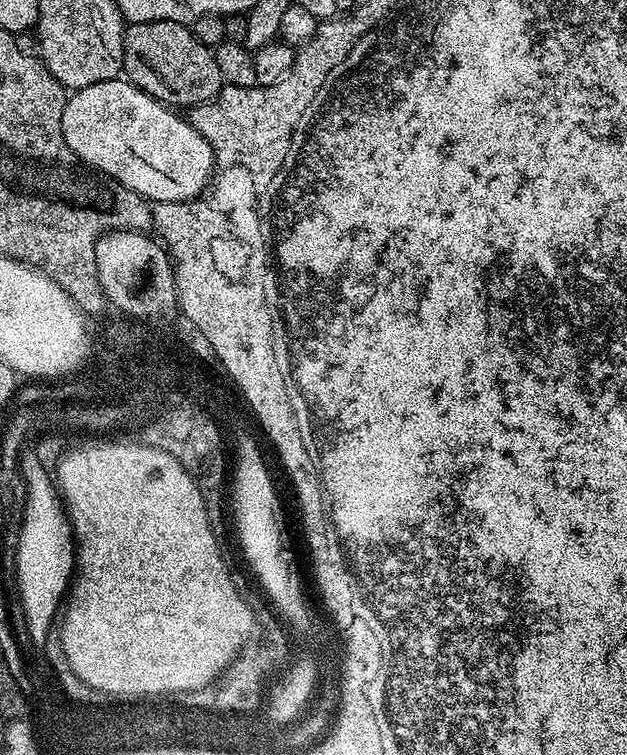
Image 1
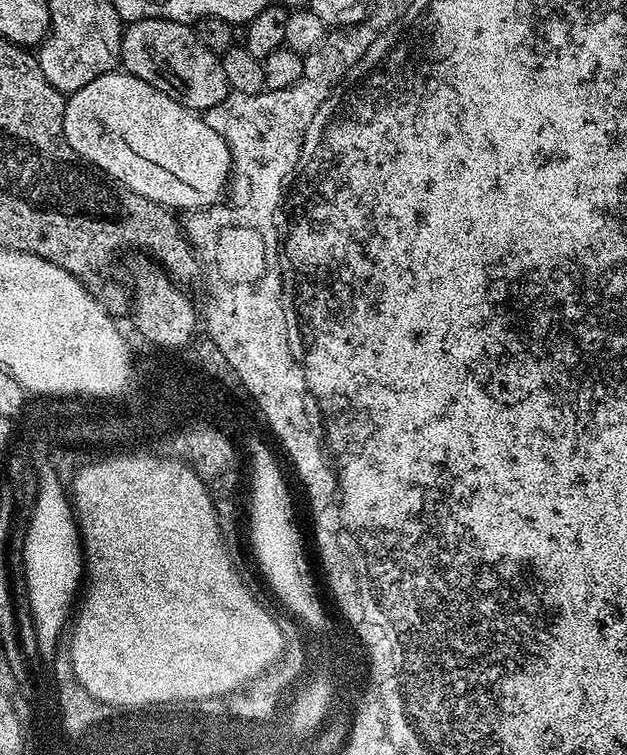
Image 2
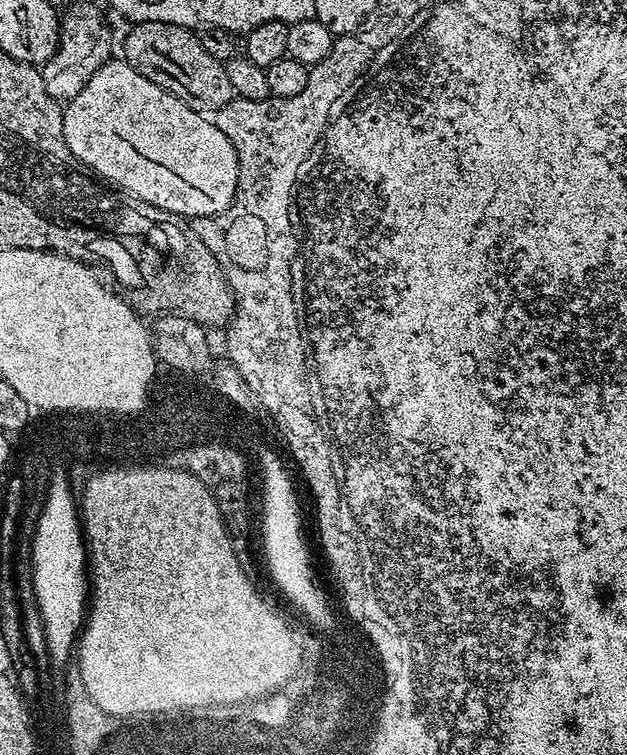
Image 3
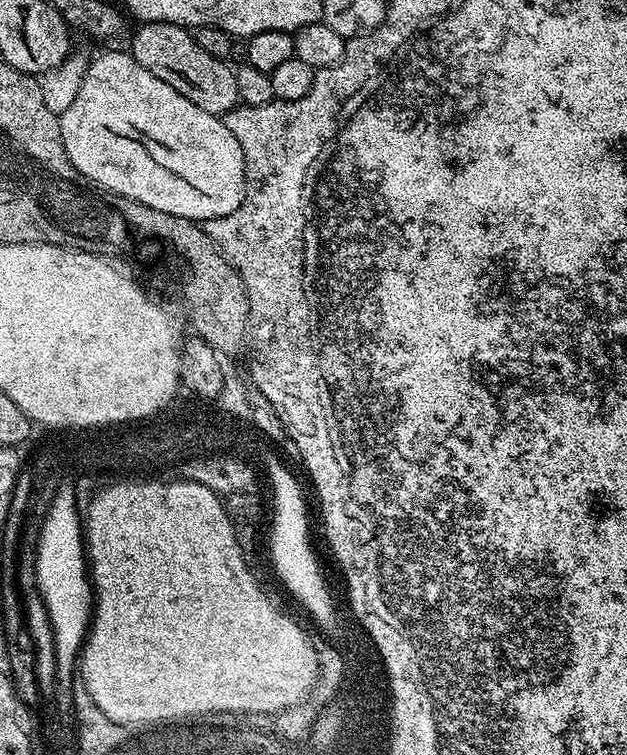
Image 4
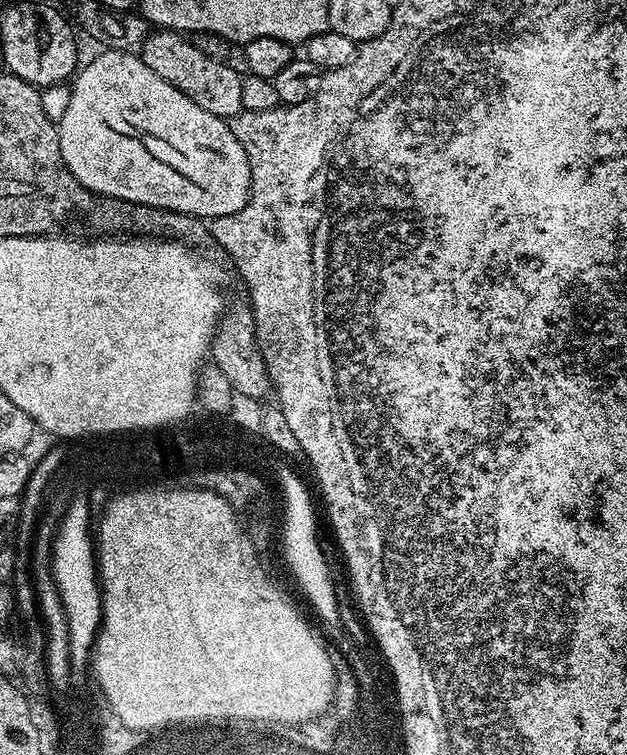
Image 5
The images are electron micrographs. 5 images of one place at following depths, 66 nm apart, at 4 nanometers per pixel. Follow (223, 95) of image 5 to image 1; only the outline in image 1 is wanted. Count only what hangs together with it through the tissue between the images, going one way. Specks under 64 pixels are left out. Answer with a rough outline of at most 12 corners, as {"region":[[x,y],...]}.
{"region":[[189,25],[125,27],[123,75],[180,110],[222,87]]}

